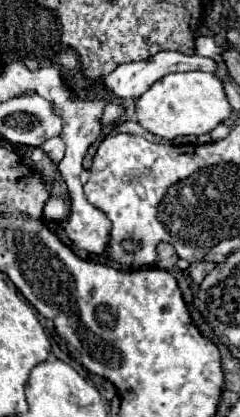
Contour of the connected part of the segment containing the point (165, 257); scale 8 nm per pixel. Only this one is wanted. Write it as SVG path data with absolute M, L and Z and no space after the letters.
M159 244L157 254L159 254L159 264L157 266L161 270L169 270L173 274L179 274L179 268L177 268L179 256L177 256L177 252L175 252L175 248L171 244Z

